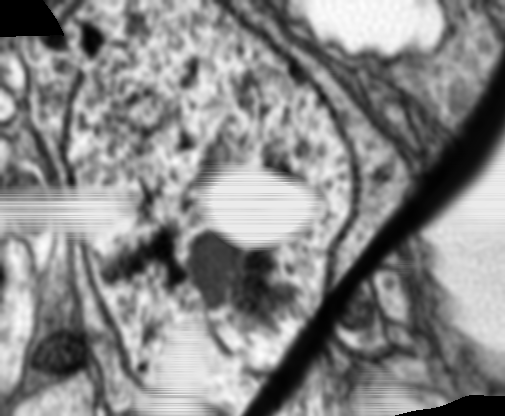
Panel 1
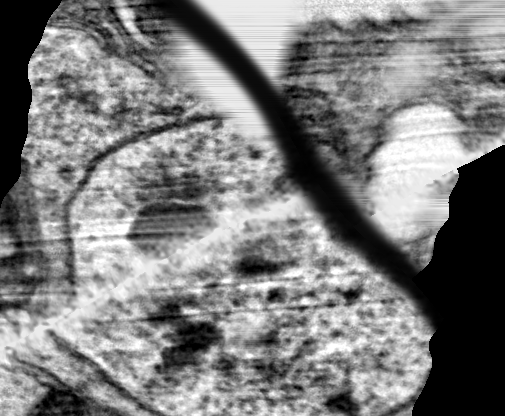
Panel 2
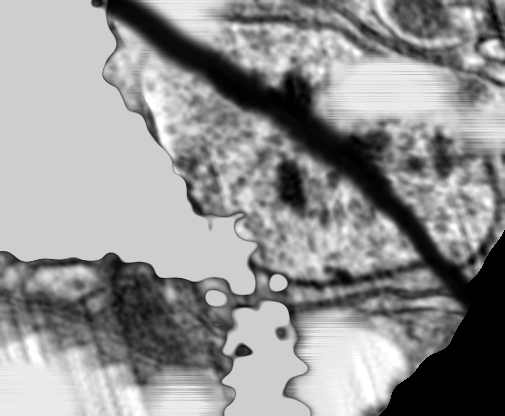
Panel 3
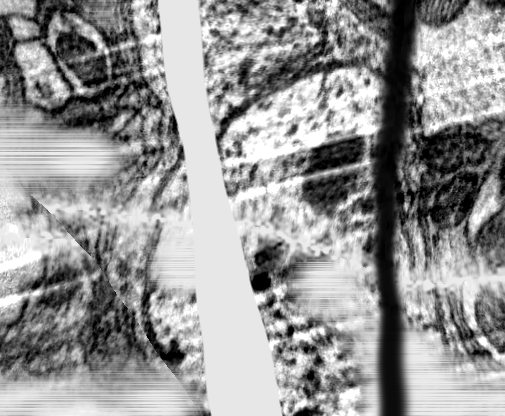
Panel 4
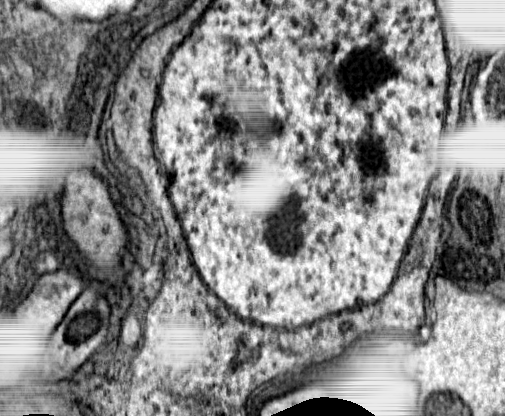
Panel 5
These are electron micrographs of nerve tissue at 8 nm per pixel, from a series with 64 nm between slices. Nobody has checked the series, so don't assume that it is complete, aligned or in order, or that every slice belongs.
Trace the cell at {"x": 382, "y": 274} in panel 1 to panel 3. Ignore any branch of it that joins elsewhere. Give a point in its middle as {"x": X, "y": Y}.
{"x": 71, "y": 282}

